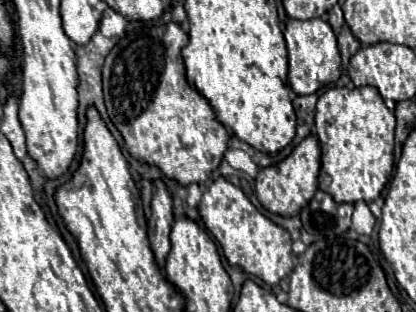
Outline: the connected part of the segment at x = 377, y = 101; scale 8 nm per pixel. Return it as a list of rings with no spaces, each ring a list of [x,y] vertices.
[[[330,87],[320,95],[316,105],[316,135],[320,139],[321,168],[318,187],[334,197],[336,203],[356,203],[356,201],[374,201],[386,187],[394,160],[394,132],[396,119],[394,112],[384,105],[382,95],[376,87]]]

